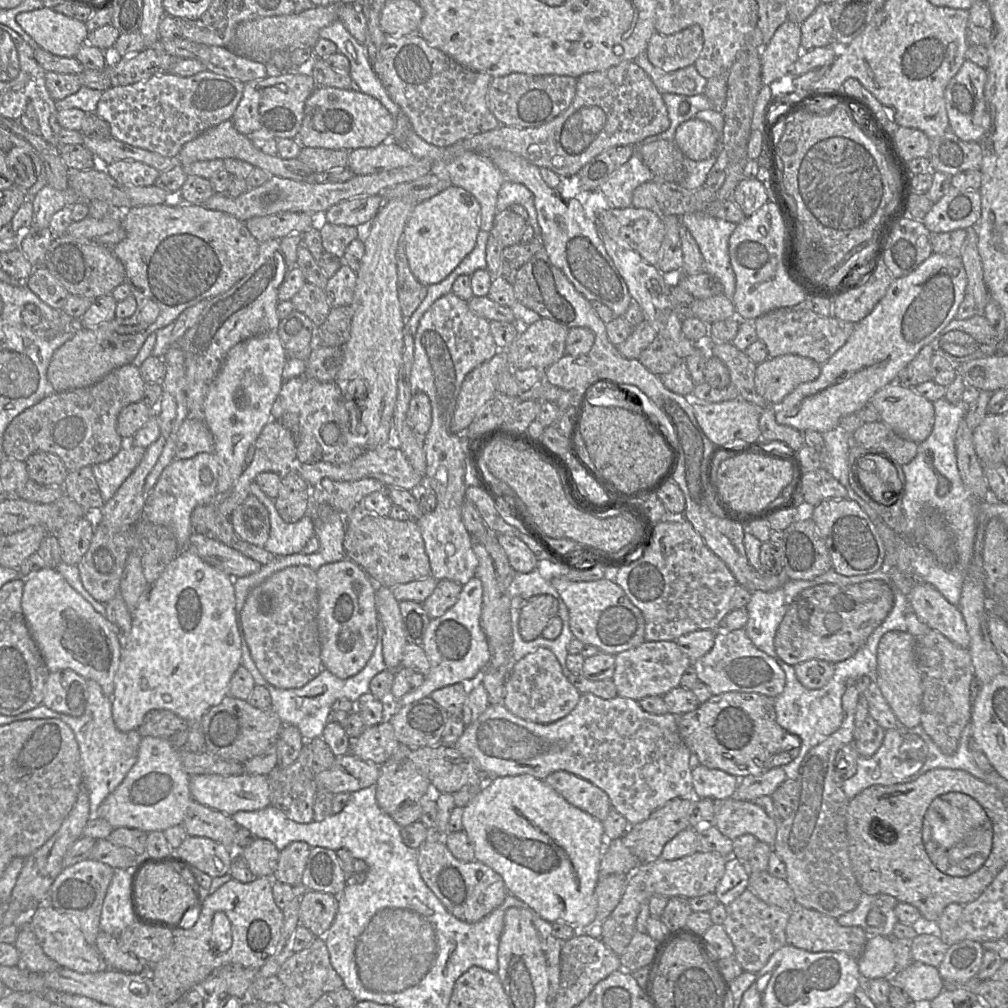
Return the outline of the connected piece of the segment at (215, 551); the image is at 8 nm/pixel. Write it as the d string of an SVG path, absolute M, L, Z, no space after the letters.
M192 533L189 540L189 550L194 551L203 561L214 568L224 572L232 578L245 577L258 572L261 564L239 551L209 537L201 534Z

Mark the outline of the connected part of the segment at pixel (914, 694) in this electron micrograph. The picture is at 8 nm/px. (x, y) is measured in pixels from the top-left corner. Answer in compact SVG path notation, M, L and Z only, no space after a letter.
M890 631L881 638L877 652L876 683L898 724L907 728L914 728L921 723L922 682L916 664L915 642L916 637L907 631Z

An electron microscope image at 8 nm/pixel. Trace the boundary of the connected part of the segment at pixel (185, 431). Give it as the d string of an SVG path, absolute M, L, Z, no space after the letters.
M186 418L178 430L175 459L189 459L200 453L214 452L214 437L206 423Z

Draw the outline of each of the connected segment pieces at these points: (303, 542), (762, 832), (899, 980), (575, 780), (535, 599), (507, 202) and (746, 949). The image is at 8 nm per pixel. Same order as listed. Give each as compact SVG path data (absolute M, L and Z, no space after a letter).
M255 482L251 484L250 491L269 512L270 532L264 546L265 550L275 556L313 554L318 551L320 542L314 532L313 518L305 515L296 523L286 523L279 515L274 500L269 498Z
M733 797L717 801L713 825L731 840L745 834L755 836L773 847L779 820L771 818L760 806Z
M917 961L895 971L888 981L890 985L901 987L913 1002L930 1001L944 990L938 968Z
M556 771L543 781L568 803L602 822L612 809L609 797L602 789L570 772Z
M539 594L522 601L519 631L524 641L542 636L549 622L558 616L558 600L549 594Z
M506 179L499 191L496 214L509 209L514 204L520 204L526 208L529 215L528 224L531 224L534 229L534 237L542 238L533 193L525 185Z
M746 889L726 906L723 927L734 945L734 958L744 971L758 973L770 957L786 943L786 927L791 911L765 903Z

